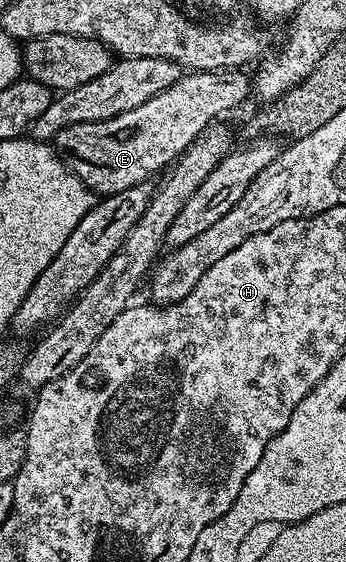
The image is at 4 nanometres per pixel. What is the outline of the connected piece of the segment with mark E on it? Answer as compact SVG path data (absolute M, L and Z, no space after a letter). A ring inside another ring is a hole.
M225 69L222 71L195 71L182 74L175 85L166 91L153 95L149 101L143 101L135 109L127 109L127 113L119 113L119 117L111 117L107 121L67 125L58 131L55 150L60 159L75 177L79 177L88 185L89 190L98 196L123 193L123 189L131 189L135 185L152 180L153 174L164 172L166 168L177 162L177 159L207 129L209 123L218 117L225 117L232 107L237 107L251 95L251 79L241 69Z

